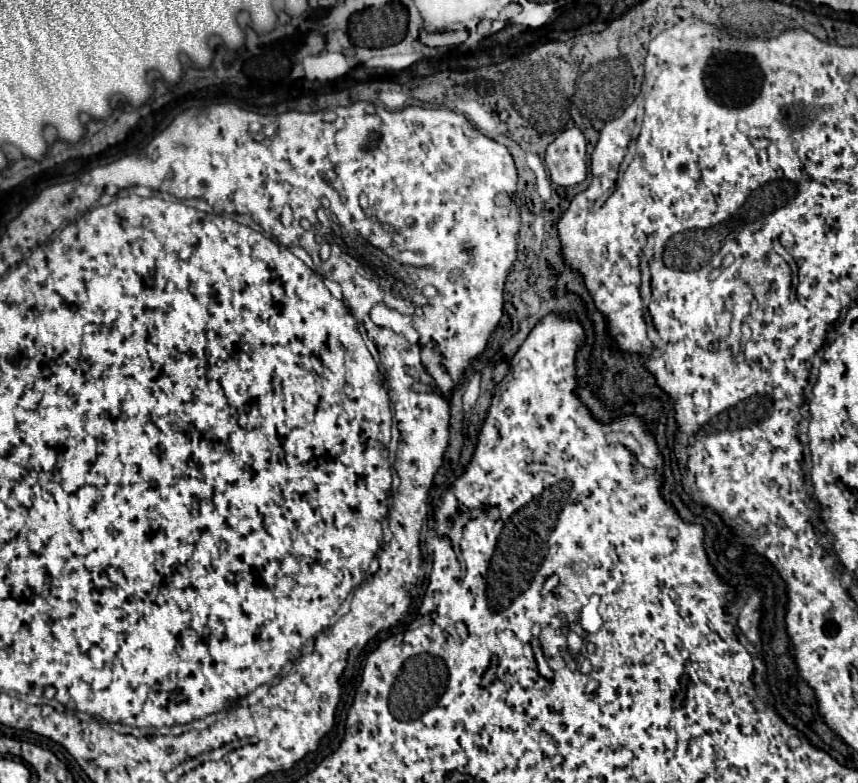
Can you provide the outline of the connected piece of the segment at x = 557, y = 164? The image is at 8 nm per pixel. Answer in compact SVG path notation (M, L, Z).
M565 129L549 147L545 163L551 181L569 187L585 181L587 177L587 141L581 129Z

